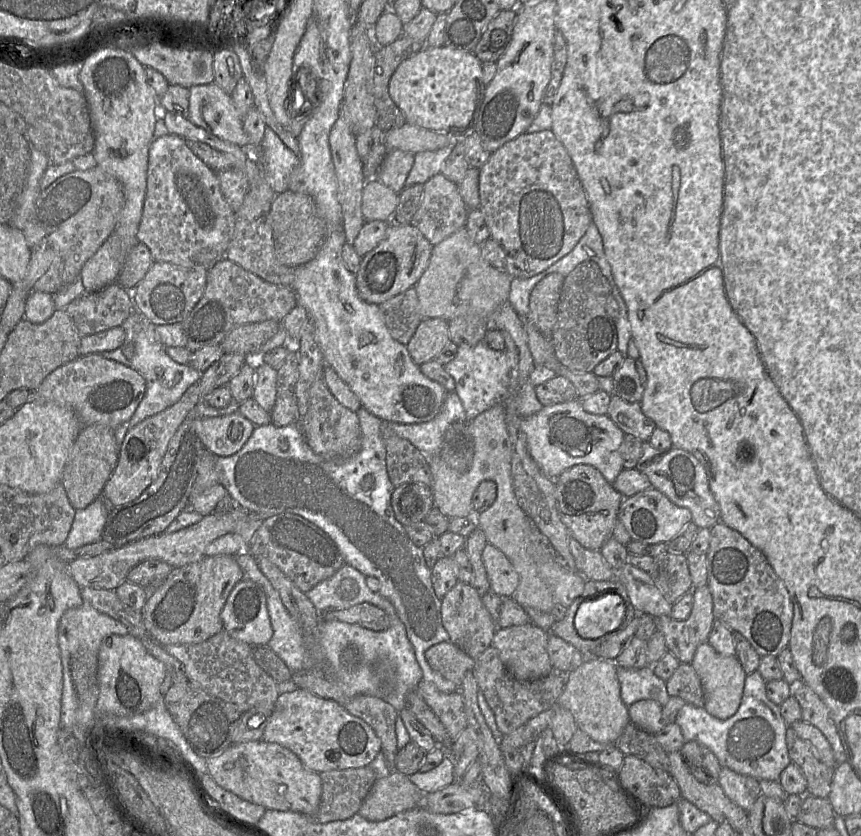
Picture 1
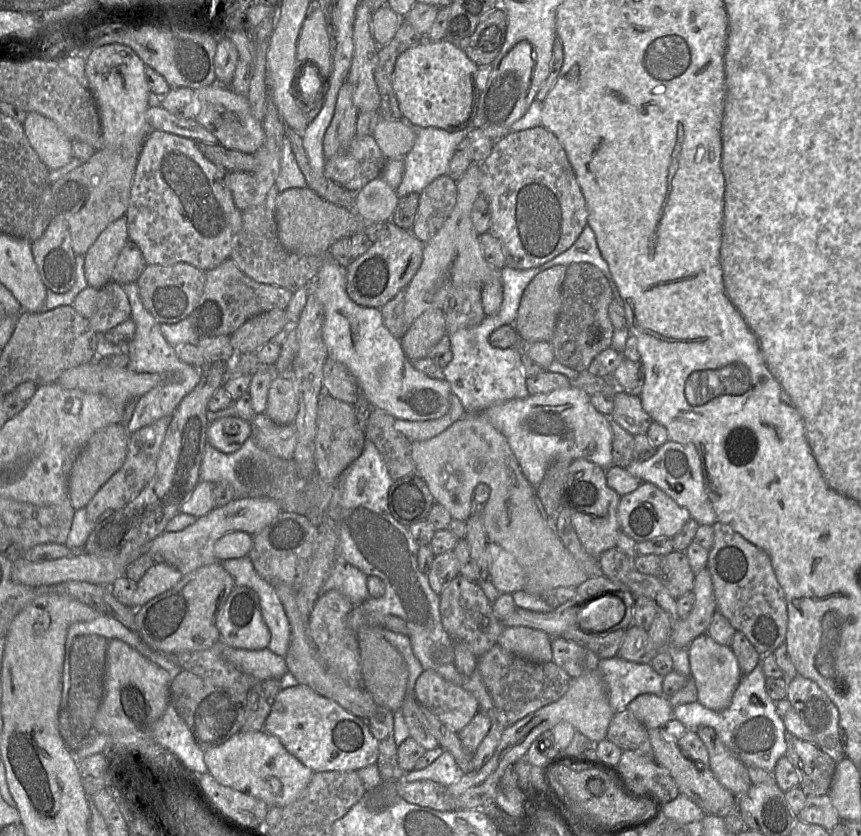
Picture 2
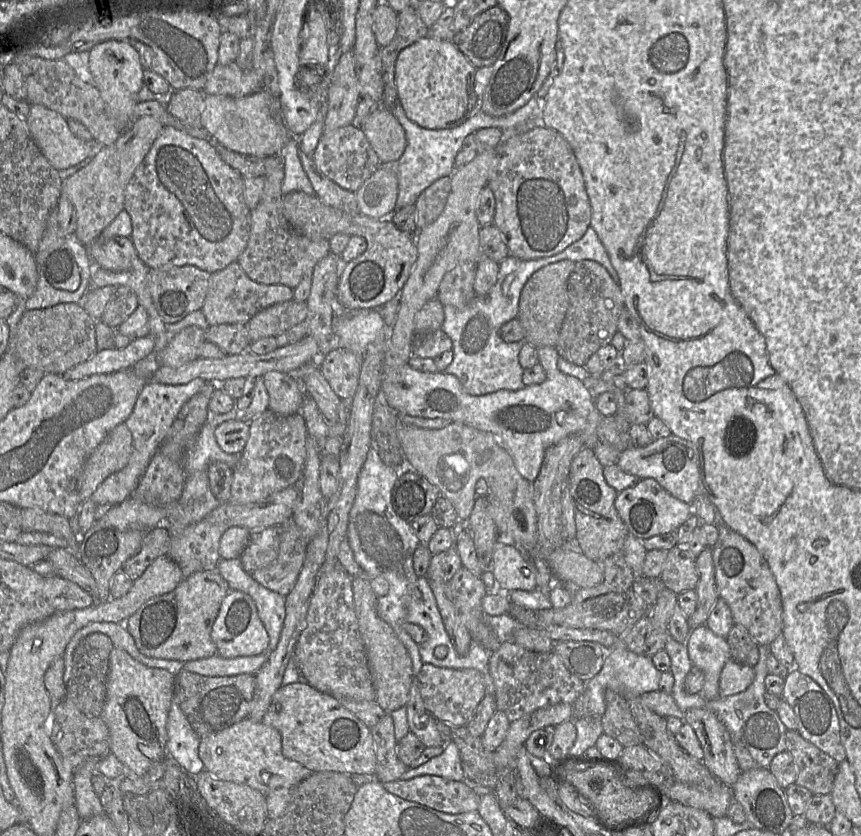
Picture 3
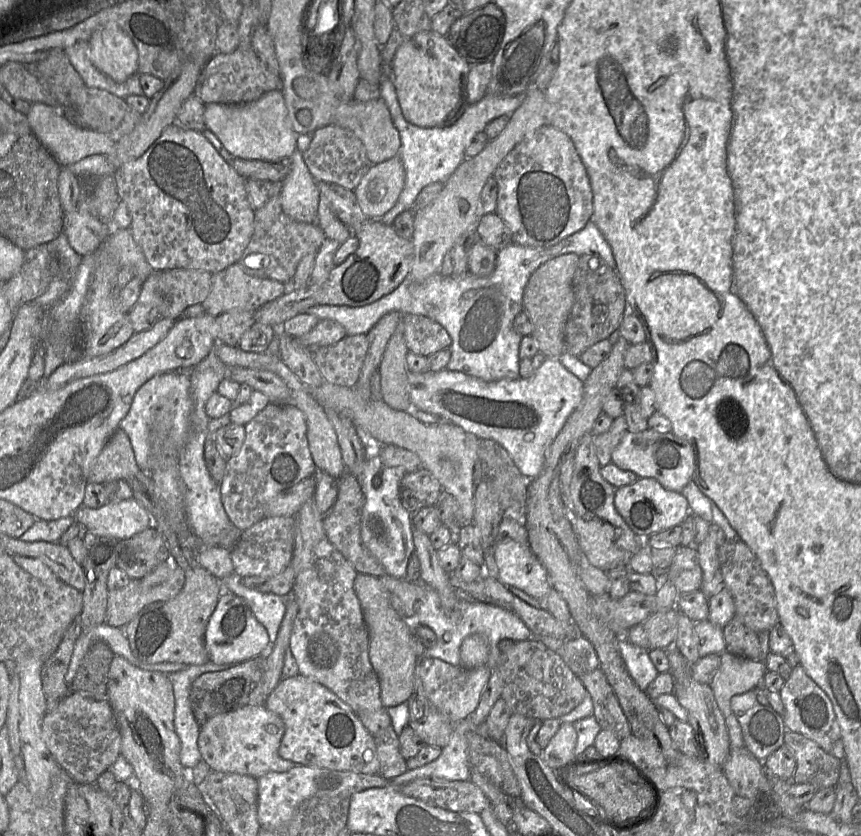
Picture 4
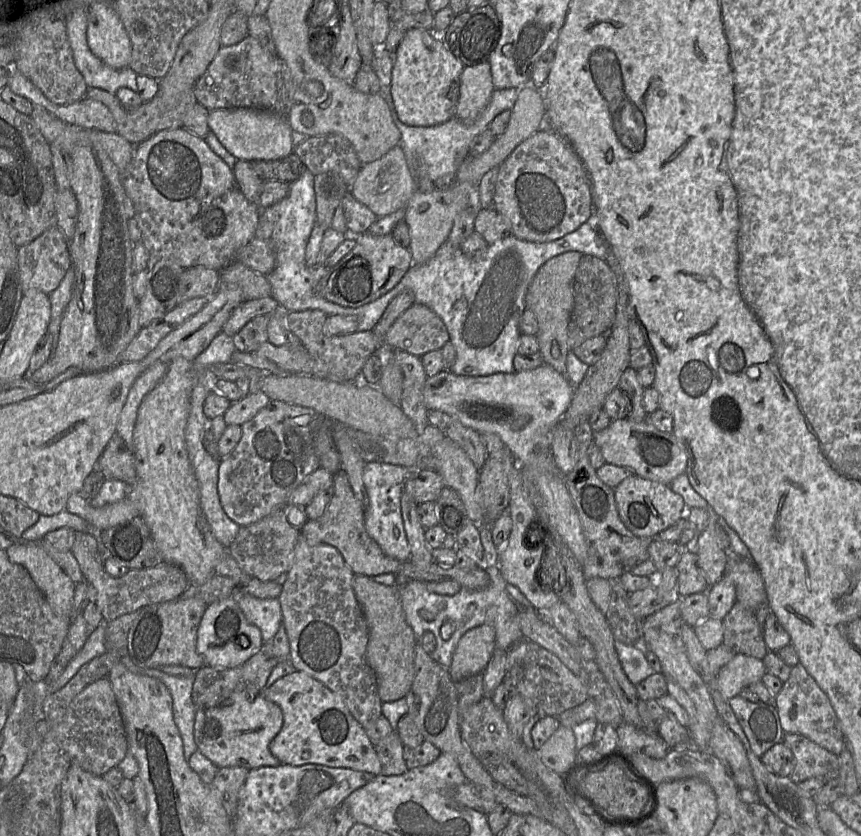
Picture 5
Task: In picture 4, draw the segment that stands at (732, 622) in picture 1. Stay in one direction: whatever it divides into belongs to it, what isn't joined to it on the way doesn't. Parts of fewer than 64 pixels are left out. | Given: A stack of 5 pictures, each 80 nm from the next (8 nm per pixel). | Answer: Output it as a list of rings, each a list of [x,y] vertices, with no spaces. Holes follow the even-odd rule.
[[[740,539],[724,541],[718,548],[718,559],[725,587],[732,595],[735,615],[742,617],[746,626],[760,633],[779,623],[774,586],[759,559]]]

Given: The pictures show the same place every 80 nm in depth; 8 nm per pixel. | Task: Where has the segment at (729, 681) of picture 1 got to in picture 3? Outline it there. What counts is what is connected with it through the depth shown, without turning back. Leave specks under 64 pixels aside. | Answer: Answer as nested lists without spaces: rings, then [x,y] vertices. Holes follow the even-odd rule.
[[[702,625],[691,631],[687,648],[692,665],[704,673],[704,685],[699,694],[707,701],[718,699],[720,674],[731,659],[726,638],[713,633],[707,625]]]

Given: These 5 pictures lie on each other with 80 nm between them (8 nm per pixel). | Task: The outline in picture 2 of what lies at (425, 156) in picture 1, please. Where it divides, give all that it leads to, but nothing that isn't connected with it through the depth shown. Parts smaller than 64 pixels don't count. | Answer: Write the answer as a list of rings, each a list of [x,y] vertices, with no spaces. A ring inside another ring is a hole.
[[[402,116],[400,121],[411,128],[415,134],[412,149],[403,157],[405,170],[402,181],[396,189],[397,195],[402,198],[413,192],[420,194],[434,179],[441,175],[448,175],[449,164],[456,147],[468,135],[470,129],[449,132],[434,127],[420,127],[405,116]]]

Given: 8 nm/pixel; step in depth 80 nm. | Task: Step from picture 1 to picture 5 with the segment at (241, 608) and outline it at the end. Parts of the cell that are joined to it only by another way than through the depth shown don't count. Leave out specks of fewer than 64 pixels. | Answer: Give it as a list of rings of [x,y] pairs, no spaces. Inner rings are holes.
[[[228,597],[208,605],[198,628],[196,644],[206,665],[215,668],[240,666],[257,654],[263,644],[260,629],[248,622],[235,598]]]

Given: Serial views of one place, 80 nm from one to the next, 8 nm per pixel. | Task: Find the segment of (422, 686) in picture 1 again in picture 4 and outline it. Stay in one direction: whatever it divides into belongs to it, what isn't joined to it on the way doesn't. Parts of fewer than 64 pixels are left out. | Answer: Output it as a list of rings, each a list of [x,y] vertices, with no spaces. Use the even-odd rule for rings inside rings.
[[[422,657],[417,659],[417,675],[420,676],[429,702],[452,723],[468,718],[476,709],[481,693],[490,677],[485,665],[473,669],[448,664],[440,659]]]

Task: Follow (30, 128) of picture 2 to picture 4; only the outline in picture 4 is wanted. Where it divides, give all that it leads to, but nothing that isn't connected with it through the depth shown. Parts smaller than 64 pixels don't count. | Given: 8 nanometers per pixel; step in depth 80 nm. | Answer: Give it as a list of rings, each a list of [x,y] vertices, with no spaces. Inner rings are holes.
[[[31,103],[27,119],[35,136],[61,167],[68,167],[91,155],[108,155],[114,152],[115,142],[106,134],[74,124],[59,108]]]

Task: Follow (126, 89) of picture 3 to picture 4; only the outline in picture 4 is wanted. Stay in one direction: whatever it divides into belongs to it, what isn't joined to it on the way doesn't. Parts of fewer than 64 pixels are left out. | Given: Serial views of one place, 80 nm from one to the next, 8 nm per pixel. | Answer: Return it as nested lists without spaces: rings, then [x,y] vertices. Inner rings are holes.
[[[116,24],[99,27],[88,42],[94,66],[115,82],[124,82],[137,73],[137,48]]]

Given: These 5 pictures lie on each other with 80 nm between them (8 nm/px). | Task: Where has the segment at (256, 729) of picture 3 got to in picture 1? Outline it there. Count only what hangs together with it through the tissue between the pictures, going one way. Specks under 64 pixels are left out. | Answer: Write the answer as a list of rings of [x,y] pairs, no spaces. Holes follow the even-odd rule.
[[[264,740],[231,744],[221,754],[207,759],[207,773],[215,782],[240,798],[266,809],[315,816],[322,784],[318,772],[308,769],[288,748]]]

